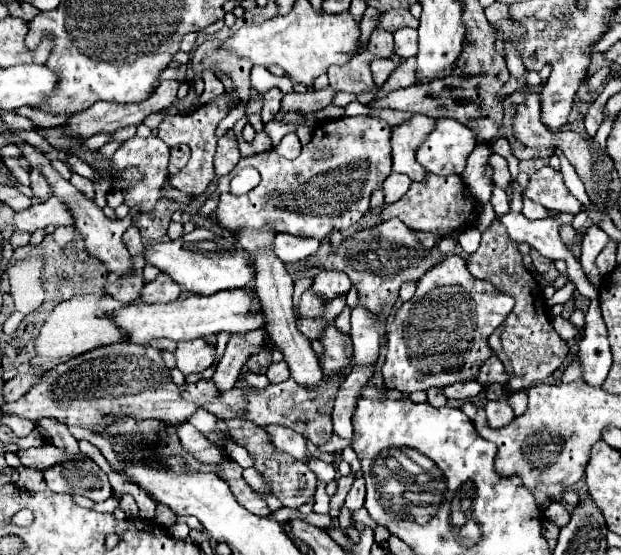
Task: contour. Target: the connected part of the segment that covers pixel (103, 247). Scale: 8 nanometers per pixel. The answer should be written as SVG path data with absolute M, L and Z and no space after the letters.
M17 142L17 146L23 148L23 158L29 160L31 168L41 168L41 172L43 172L45 178L47 178L47 182L49 182L49 184L53 186L53 190L55 190L53 194L71 206L71 210L73 210L73 214L75 214L75 228L77 228L77 232L81 232L81 236L83 236L83 240L85 240L85 246L87 246L87 252L89 252L91 256L99 258L99 260L107 266L107 270L109 270L113 276L125 276L125 274L129 274L129 272L131 272L131 256L129 256L129 252L127 252L127 248L125 248L125 244L123 244L123 240L121 240L123 232L129 228L129 216L127 216L125 220L115 220L115 222L109 220L109 218L103 214L103 210L95 206L93 200L85 198L79 190L75 190L75 186L71 186L71 182L67 182L67 180L61 178L61 174L51 166L51 162L45 158L43 152L39 152L35 146L25 144L25 142Z

